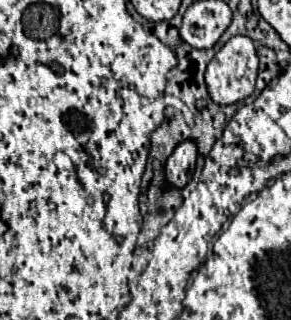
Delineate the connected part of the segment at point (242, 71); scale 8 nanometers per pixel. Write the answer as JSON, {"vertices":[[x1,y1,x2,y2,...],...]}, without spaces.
{"vertices":[[233,36,208,64,205,72,205,82,211,99,220,106,235,104,243,98,247,98,257,80,257,70,259,70,259,56,257,48,247,36]]}

